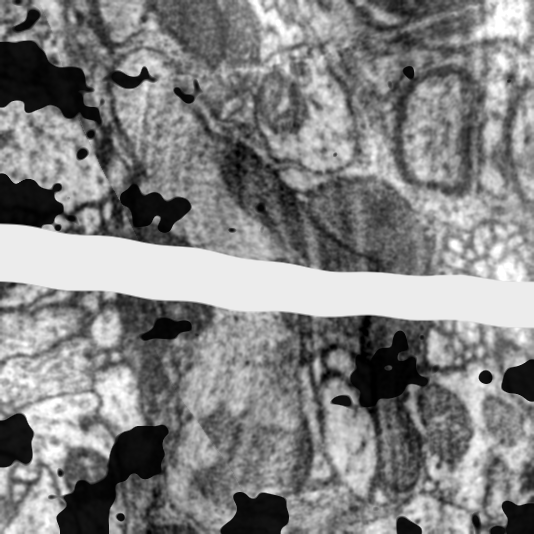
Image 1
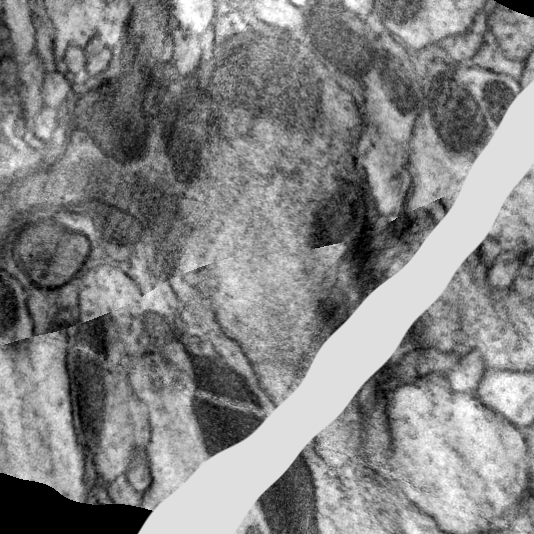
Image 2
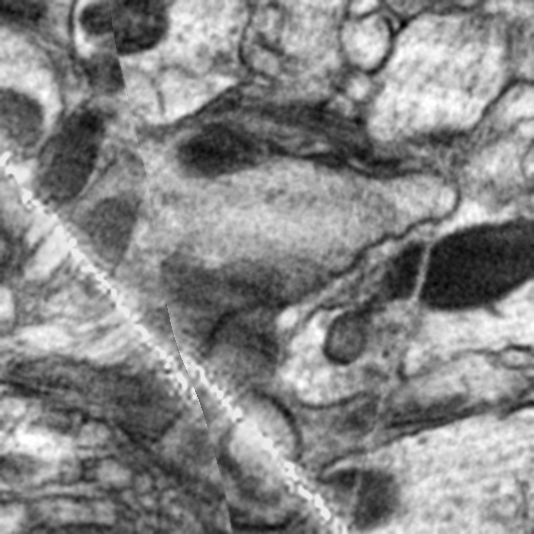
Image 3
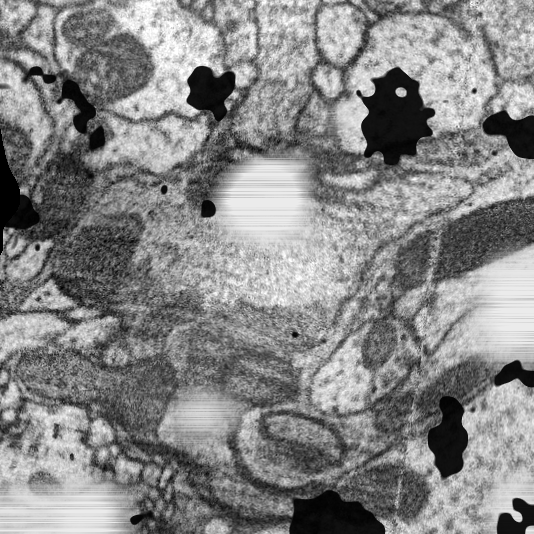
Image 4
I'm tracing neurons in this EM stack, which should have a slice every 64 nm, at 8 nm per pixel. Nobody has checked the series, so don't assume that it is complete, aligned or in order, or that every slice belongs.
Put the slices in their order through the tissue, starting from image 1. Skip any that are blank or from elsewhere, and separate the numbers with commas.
1, 3, 4, 2

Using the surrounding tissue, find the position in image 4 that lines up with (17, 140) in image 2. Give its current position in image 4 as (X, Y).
(162, 502)

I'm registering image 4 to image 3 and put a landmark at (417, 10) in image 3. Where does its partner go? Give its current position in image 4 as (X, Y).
(393, 4)

